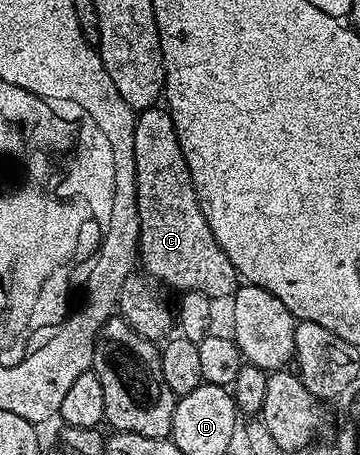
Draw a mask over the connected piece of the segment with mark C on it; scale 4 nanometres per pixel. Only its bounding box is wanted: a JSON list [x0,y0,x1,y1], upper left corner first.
[135,107,239,299]

